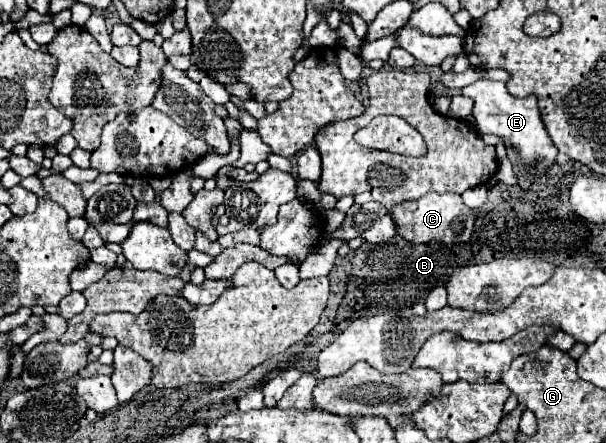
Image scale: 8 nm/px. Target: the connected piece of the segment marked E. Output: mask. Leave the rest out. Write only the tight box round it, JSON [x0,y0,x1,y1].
[462,81,557,181]

